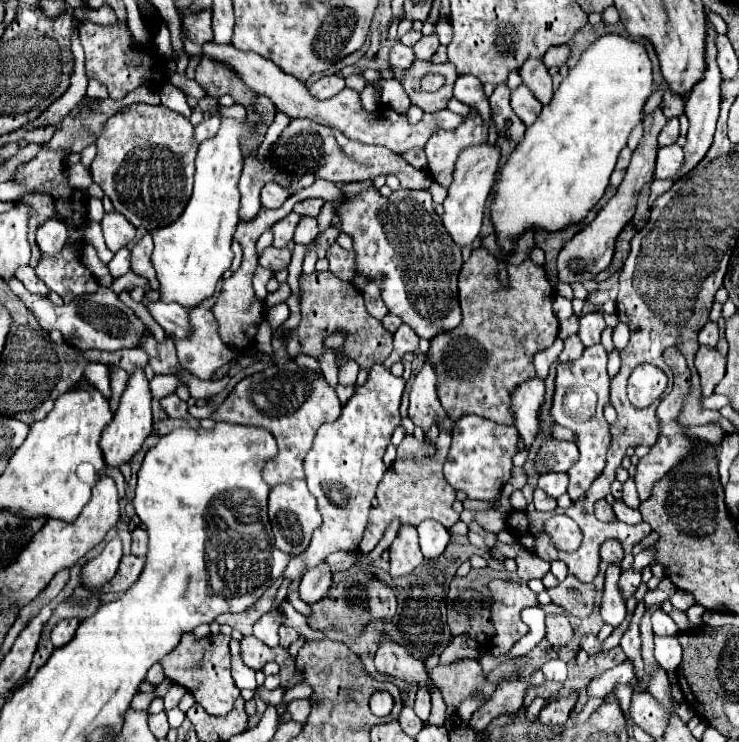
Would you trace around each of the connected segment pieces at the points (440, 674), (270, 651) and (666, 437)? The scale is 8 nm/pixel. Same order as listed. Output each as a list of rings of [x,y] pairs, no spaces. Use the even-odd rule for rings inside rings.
[[[467,659],[455,661],[451,665],[437,665],[429,669],[429,677],[433,685],[441,691],[447,705],[459,705],[465,697],[476,691],[483,693],[488,700],[498,685],[486,679],[477,661]]]
[[[249,635],[243,637],[241,641],[241,659],[247,667],[251,669],[263,669],[265,663],[275,661],[281,667],[281,691],[285,693],[291,685],[299,685],[299,675],[295,675],[295,657],[291,657],[291,653],[287,649],[283,649],[281,645],[277,647],[267,647],[263,641],[259,641],[257,637]]]
[[[667,347],[667,351],[663,351],[663,361],[671,367],[671,371],[675,375],[675,383],[673,383],[673,391],[665,399],[661,399],[661,403],[657,407],[657,415],[659,415],[659,421],[661,421],[661,435],[659,435],[657,443],[651,447],[649,455],[645,455],[643,459],[639,459],[639,463],[637,463],[637,471],[635,471],[633,481],[637,485],[637,493],[639,493],[641,501],[645,501],[651,495],[651,489],[653,489],[653,485],[655,485],[657,479],[661,479],[663,475],[667,475],[681,459],[685,459],[687,455],[691,455],[691,451],[695,451],[695,441],[697,441],[697,439],[685,437],[683,435],[683,427],[675,423],[675,417],[677,417],[677,413],[681,409],[681,403],[683,403],[685,395],[689,393],[691,373],[689,373],[689,369],[685,365],[683,355],[679,351],[675,351],[673,347]]]

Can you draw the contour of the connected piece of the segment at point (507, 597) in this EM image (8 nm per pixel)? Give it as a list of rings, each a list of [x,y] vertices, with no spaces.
[[[492,580],[488,587],[492,603],[491,623],[497,635],[487,647],[487,653],[503,655],[527,633],[527,625],[521,621],[520,614],[526,607],[537,605],[537,595],[527,585],[513,581]]]

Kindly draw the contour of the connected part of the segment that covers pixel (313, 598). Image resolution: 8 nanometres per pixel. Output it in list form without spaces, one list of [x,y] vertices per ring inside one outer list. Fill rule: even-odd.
[[[323,561],[319,563],[319,567],[313,567],[311,571],[307,571],[301,579],[299,585],[299,595],[305,603],[317,603],[331,587],[333,581],[333,571],[331,567]]]

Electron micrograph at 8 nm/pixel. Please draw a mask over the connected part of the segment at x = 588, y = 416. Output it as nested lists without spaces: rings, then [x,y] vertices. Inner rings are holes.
[[[591,345],[585,349],[581,359],[571,363],[559,363],[557,365],[557,379],[555,379],[555,399],[553,399],[553,419],[569,427],[577,433],[577,447],[579,447],[579,461],[569,469],[569,497],[571,501],[577,501],[589,487],[591,481],[595,481],[603,467],[605,467],[605,455],[611,445],[609,437],[609,423],[603,417],[603,407],[609,401],[609,375],[607,375],[607,353],[603,345]]]

